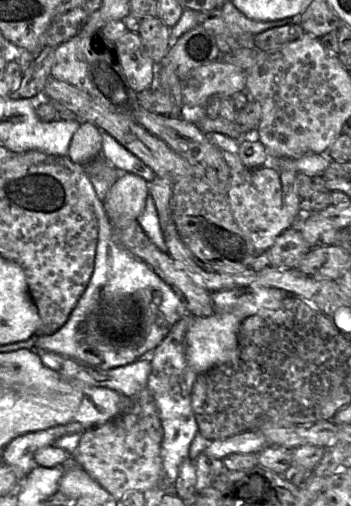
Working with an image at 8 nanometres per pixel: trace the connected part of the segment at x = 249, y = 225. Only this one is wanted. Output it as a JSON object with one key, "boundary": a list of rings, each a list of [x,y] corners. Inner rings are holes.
{"boundary":[[[238,156],[228,158],[228,165],[230,168],[228,199],[233,216],[257,251],[268,250],[279,235],[293,228],[303,217],[296,219],[289,213],[283,200],[277,168],[262,166],[248,169]]]}

